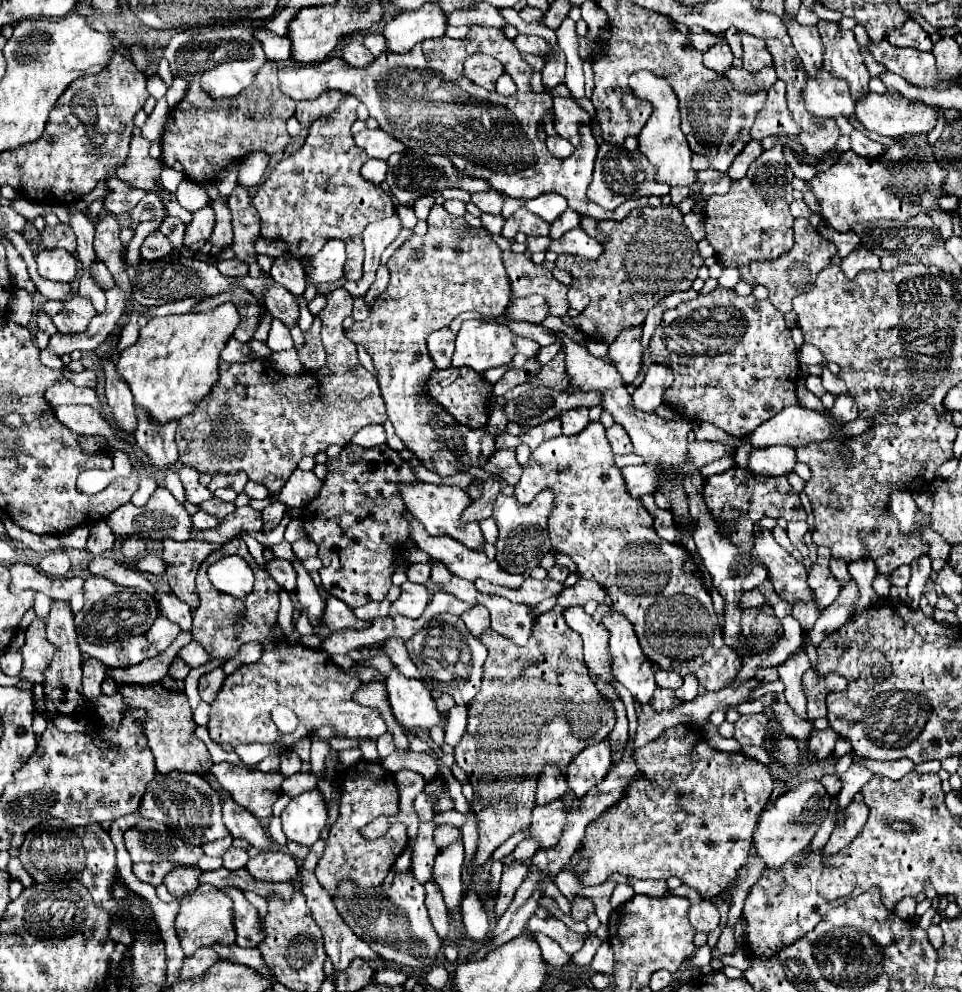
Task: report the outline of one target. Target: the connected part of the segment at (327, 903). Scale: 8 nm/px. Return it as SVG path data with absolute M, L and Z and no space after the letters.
M318 840L310 847L310 852L307 857L302 860L301 890L303 890L305 898L307 898L307 906L309 906L311 914L313 914L313 918L315 918L315 922L317 922L317 924L321 926L321 930L323 930L325 950L327 950L327 956L331 958L331 962L333 962L333 968L335 968L337 972L343 972L343 970L347 970L347 966L351 964L351 960L357 957L364 960L384 960L381 956L375 954L375 950L373 950L365 940L361 940L359 936L355 936L355 934L345 926L345 922L341 920L341 916L337 914L337 910L335 910L335 906L333 906L331 896L329 896L329 894L327 894L327 890L319 884L315 876L315 867L319 862L319 858L321 858L321 854L323 854L323 848L325 848L325 842Z

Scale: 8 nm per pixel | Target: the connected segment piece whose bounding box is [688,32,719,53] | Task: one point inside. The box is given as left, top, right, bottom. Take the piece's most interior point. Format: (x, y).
(702, 42)

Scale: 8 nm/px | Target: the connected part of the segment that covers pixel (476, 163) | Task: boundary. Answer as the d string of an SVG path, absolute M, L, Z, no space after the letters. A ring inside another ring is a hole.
M473 26L463 40L451 40L447 36L425 40L407 54L385 52L371 66L361 70L347 66L339 56L325 58L323 62L317 62L313 66L285 66L279 68L279 88L283 94L295 100L313 100L329 88L349 92L365 102L371 118L375 118L387 134L401 140L407 148L411 142L411 148L421 148L427 154L445 154L459 172L471 178L483 178L491 184L493 190L511 198L537 198L541 194L555 192L563 196L569 208L579 216L591 216L597 220L623 220L633 208L655 208L661 205L661 197L648 196L628 200L621 208L609 212L587 198L586 191L592 181L599 148L592 134L591 124L581 124L579 128L579 150L563 160L553 158L545 148L545 142L537 136L537 130L543 124L543 114L551 112L551 96L547 92L537 94L529 88L531 70L533 68L525 62L513 40L505 38L503 30ZM473 54L489 54L503 66L511 68L511 78L517 84L517 92L505 98L475 86L469 78L461 78L465 58ZM425 70L433 70L443 78L407 78L409 72ZM415 94L425 102L423 110L417 112L413 110ZM475 116L479 116L477 122Z

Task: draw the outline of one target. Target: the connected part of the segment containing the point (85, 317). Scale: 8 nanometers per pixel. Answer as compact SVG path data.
M73 296L65 302L65 310L53 316L53 324L63 334L83 332L93 316L97 316L97 310L93 308L91 300L83 296Z

